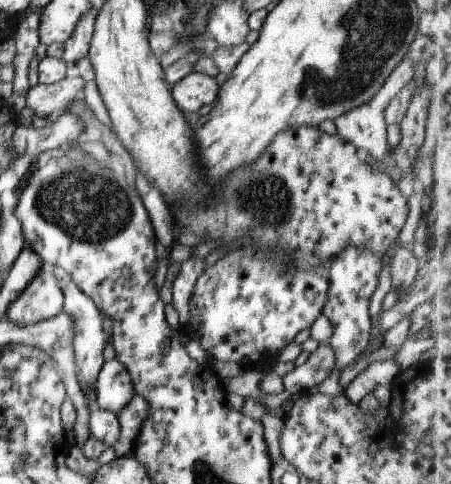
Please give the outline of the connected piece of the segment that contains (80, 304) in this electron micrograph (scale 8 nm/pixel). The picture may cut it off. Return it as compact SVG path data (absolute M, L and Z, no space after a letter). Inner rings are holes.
M53 267L53 276L61 288L64 296L64 312L69 314L69 318L73 320L75 324L75 338L73 338L73 348L75 352L75 363L77 368L77 378L79 386L83 390L85 398L88 398L89 392L87 392L87 385L97 382L97 375L102 369L104 364L103 348L107 344L108 340L105 338L105 330L103 330L103 322L105 322L105 316L102 312L99 312L99 308L95 306L95 303L89 298L79 287L75 284L70 274L67 274L63 268Z

